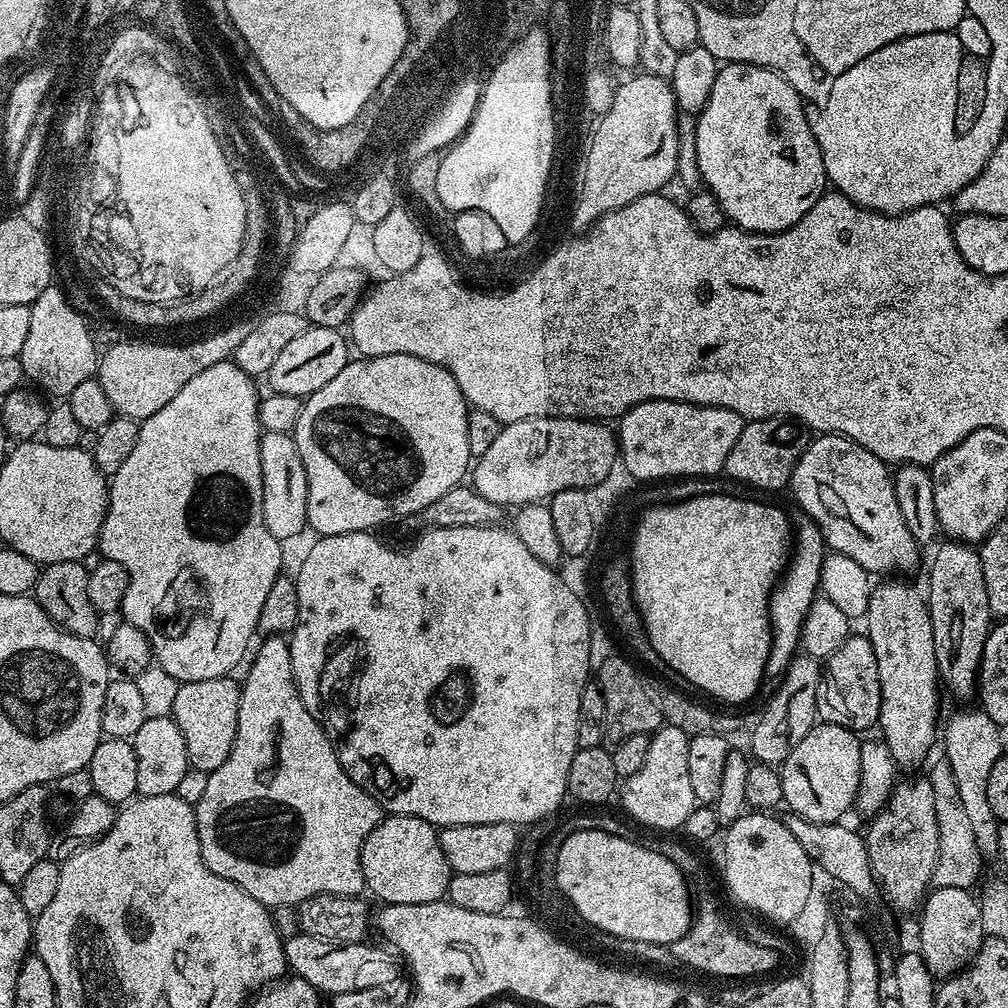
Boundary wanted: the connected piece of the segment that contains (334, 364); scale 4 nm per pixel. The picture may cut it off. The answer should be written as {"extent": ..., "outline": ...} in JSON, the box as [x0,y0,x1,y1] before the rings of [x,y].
{"extent":[266,326,350,398],"outline":[[[310,326],[294,342],[288,343],[274,358],[270,370],[266,374],[268,388],[282,394],[294,394],[301,398],[307,398],[322,390],[334,374],[341,372],[350,363],[350,344],[343,331],[334,328],[317,328]]]}

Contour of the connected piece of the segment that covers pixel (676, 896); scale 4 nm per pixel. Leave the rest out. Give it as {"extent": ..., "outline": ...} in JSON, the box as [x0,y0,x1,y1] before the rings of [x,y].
{"extent":[555,830,694,946],"outline":[[[582,830],[580,833],[572,834],[570,838],[562,843],[562,848],[558,851],[556,858],[555,887],[572,904],[574,910],[580,916],[581,921],[590,925],[595,931],[608,933],[617,936],[620,940],[641,940],[642,942],[662,944],[671,946],[678,938],[685,936],[694,924],[694,907],[690,899],[690,884],[685,874],[680,872],[678,866],[662,854],[655,853],[642,843],[635,844],[623,838],[616,838],[613,834],[606,834],[602,830]]]}

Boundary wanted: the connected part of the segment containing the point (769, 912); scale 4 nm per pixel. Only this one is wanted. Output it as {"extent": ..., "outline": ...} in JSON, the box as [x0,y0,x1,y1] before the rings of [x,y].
{"extent":[722,810,814,925],"outline":[[[755,810],[745,811],[743,816],[740,816],[733,824],[727,825],[724,836],[724,880],[722,876],[722,884],[728,887],[728,892],[741,904],[744,908],[749,908],[752,912],[757,912],[764,920],[773,920],[776,924],[791,925],[794,918],[798,918],[798,914],[802,911],[802,906],[806,902],[806,898],[810,898],[810,894],[814,891],[812,884],[812,872],[814,873],[813,861],[808,859],[806,850],[802,850],[802,846],[798,846],[798,838],[794,838],[794,834],[790,834],[790,830],[785,826],[783,819],[777,818],[775,815],[766,812],[757,812]]]}

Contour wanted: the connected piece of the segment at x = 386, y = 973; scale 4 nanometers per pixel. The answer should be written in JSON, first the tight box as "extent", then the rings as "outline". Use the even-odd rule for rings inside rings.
{"extent":[284,934,401,996],"outline":[[[303,934],[284,940],[288,968],[295,975],[310,982],[310,986],[317,988],[320,993],[332,996],[350,990],[366,990],[369,986],[383,986],[385,982],[401,979],[401,965],[396,965],[392,961],[393,953],[387,947],[384,948],[371,948],[368,942],[337,946],[330,940]]]}

